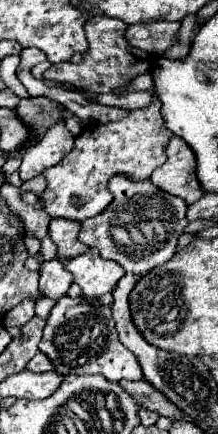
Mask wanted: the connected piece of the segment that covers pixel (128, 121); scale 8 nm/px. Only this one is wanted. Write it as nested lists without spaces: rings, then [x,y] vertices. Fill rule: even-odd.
[[[154,100],[146,108],[132,110],[126,118],[88,126],[80,136],[76,136],[74,148],[52,168],[44,172],[48,182],[46,194],[42,194],[42,204],[52,218],[68,218],[82,222],[104,212],[114,196],[108,190],[108,182],[116,174],[140,182],[150,178],[152,170],[166,162],[166,146],[172,132],[166,128],[160,114],[160,100]]]

